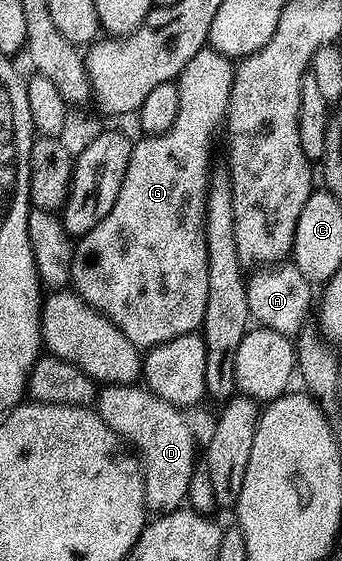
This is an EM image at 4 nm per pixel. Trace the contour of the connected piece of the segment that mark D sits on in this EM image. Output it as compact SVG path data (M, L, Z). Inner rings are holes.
M110 384L99 389L94 410L133 449L138 450L139 459L144 470L144 506L149 513L163 514L174 512L185 503L184 495L192 484L192 471L198 468L198 444L192 437L192 428L181 409L175 408L170 402L158 398L149 392L147 387L131 384Z

